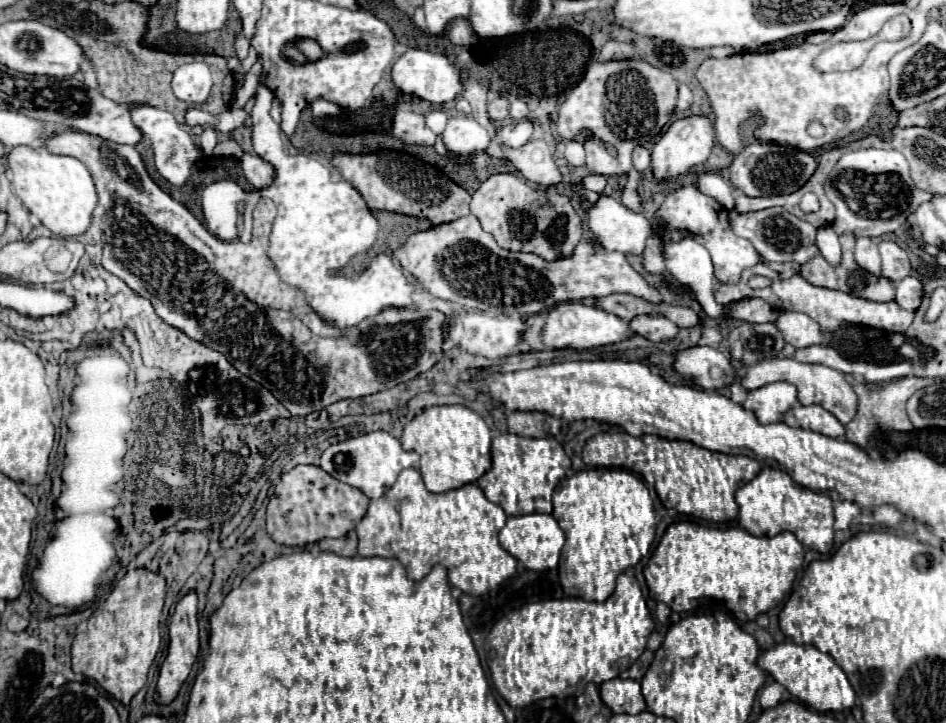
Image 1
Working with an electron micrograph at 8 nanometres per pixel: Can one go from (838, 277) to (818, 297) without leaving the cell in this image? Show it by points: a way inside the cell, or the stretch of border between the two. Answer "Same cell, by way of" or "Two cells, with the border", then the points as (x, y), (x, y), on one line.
Two cells, with the border (799, 273), (813, 286), (846, 292), (851, 296), (855, 295), (857, 298), (870, 300), (871, 302), (883, 303), (894, 301)

